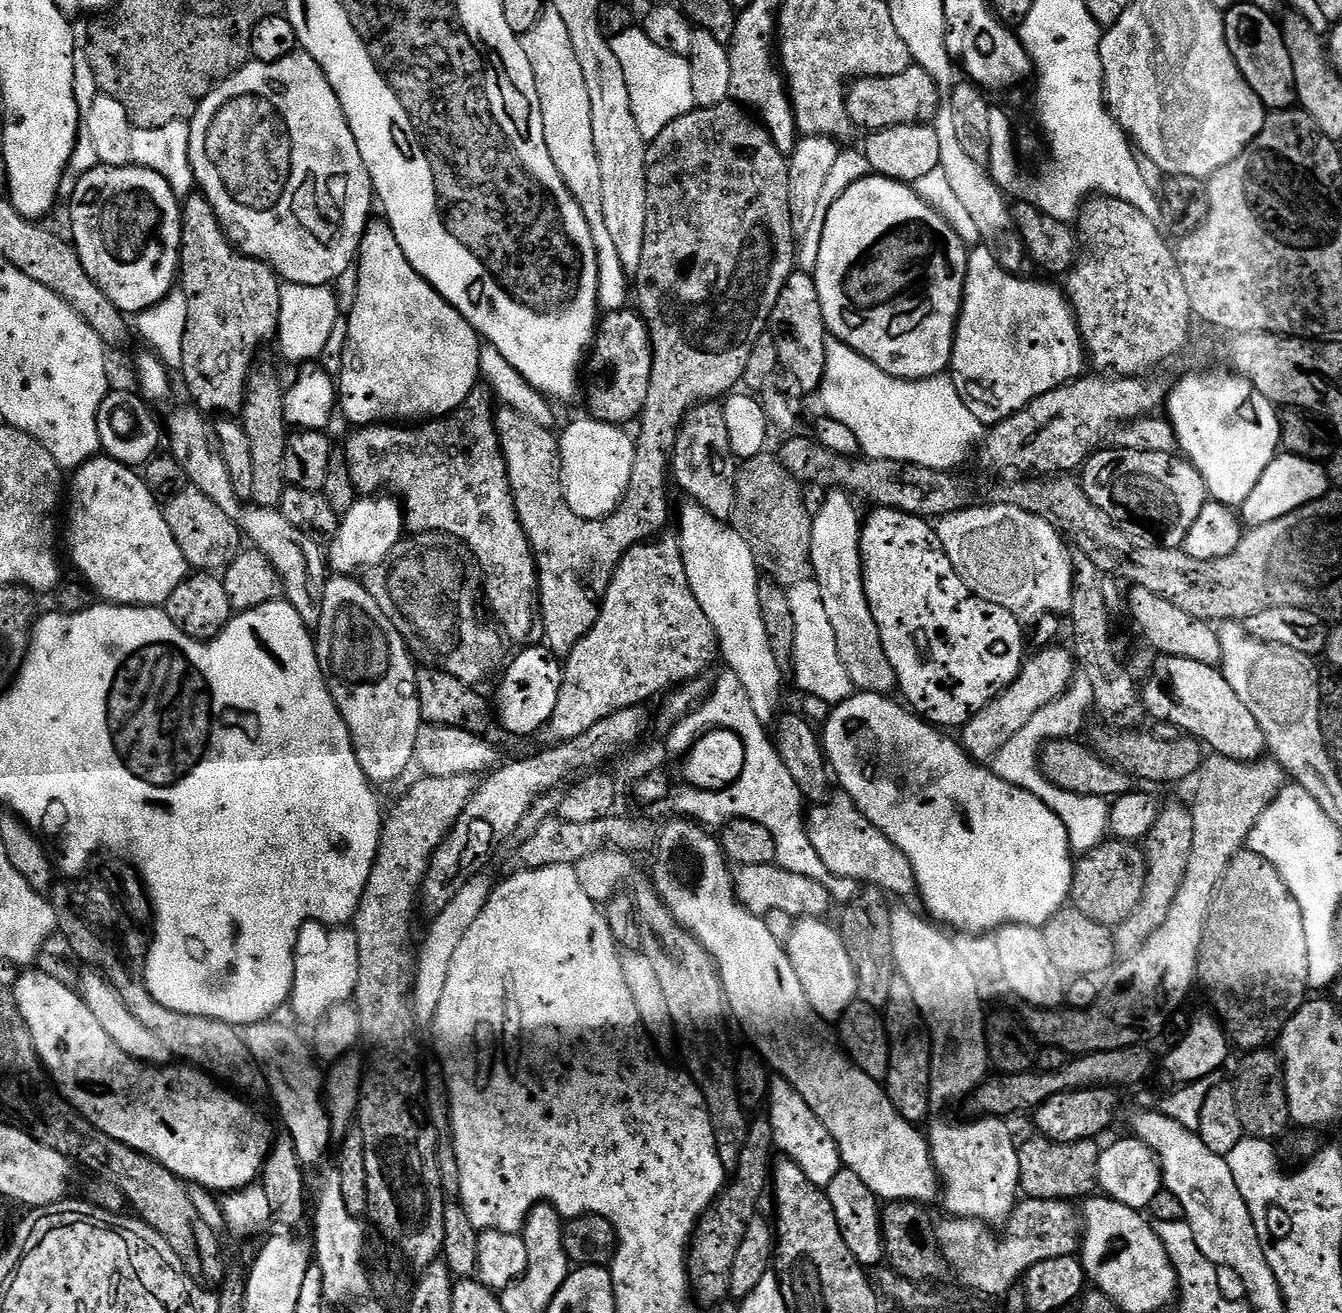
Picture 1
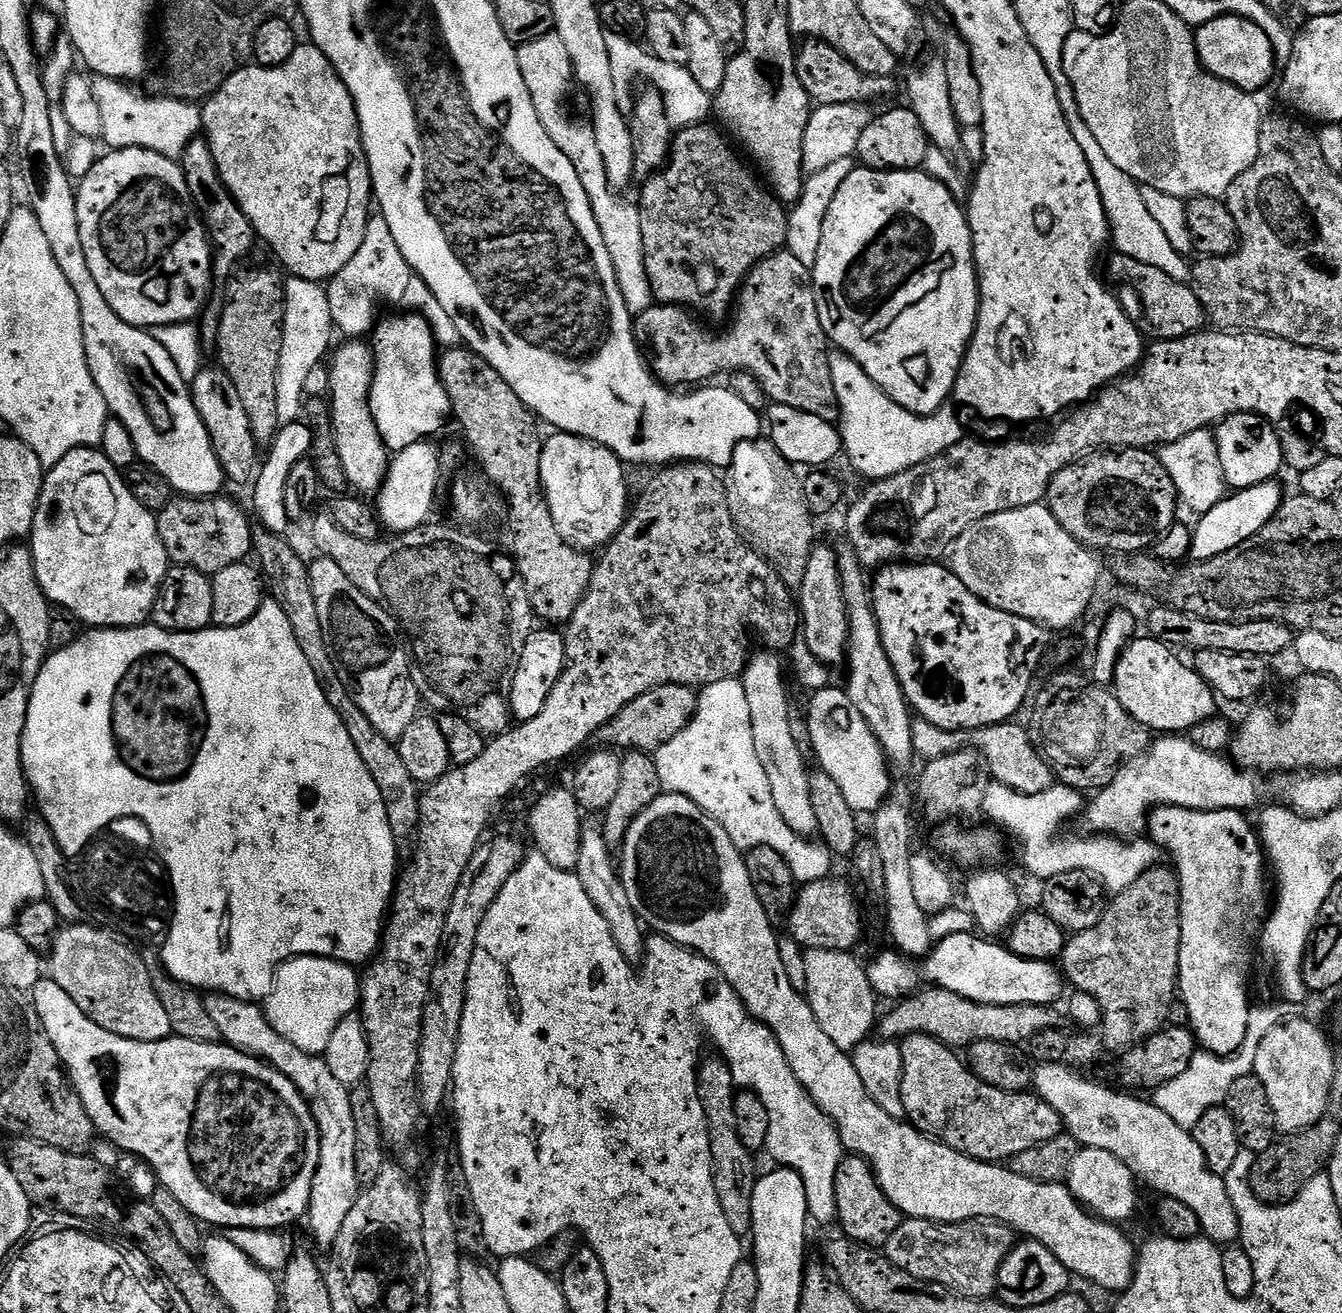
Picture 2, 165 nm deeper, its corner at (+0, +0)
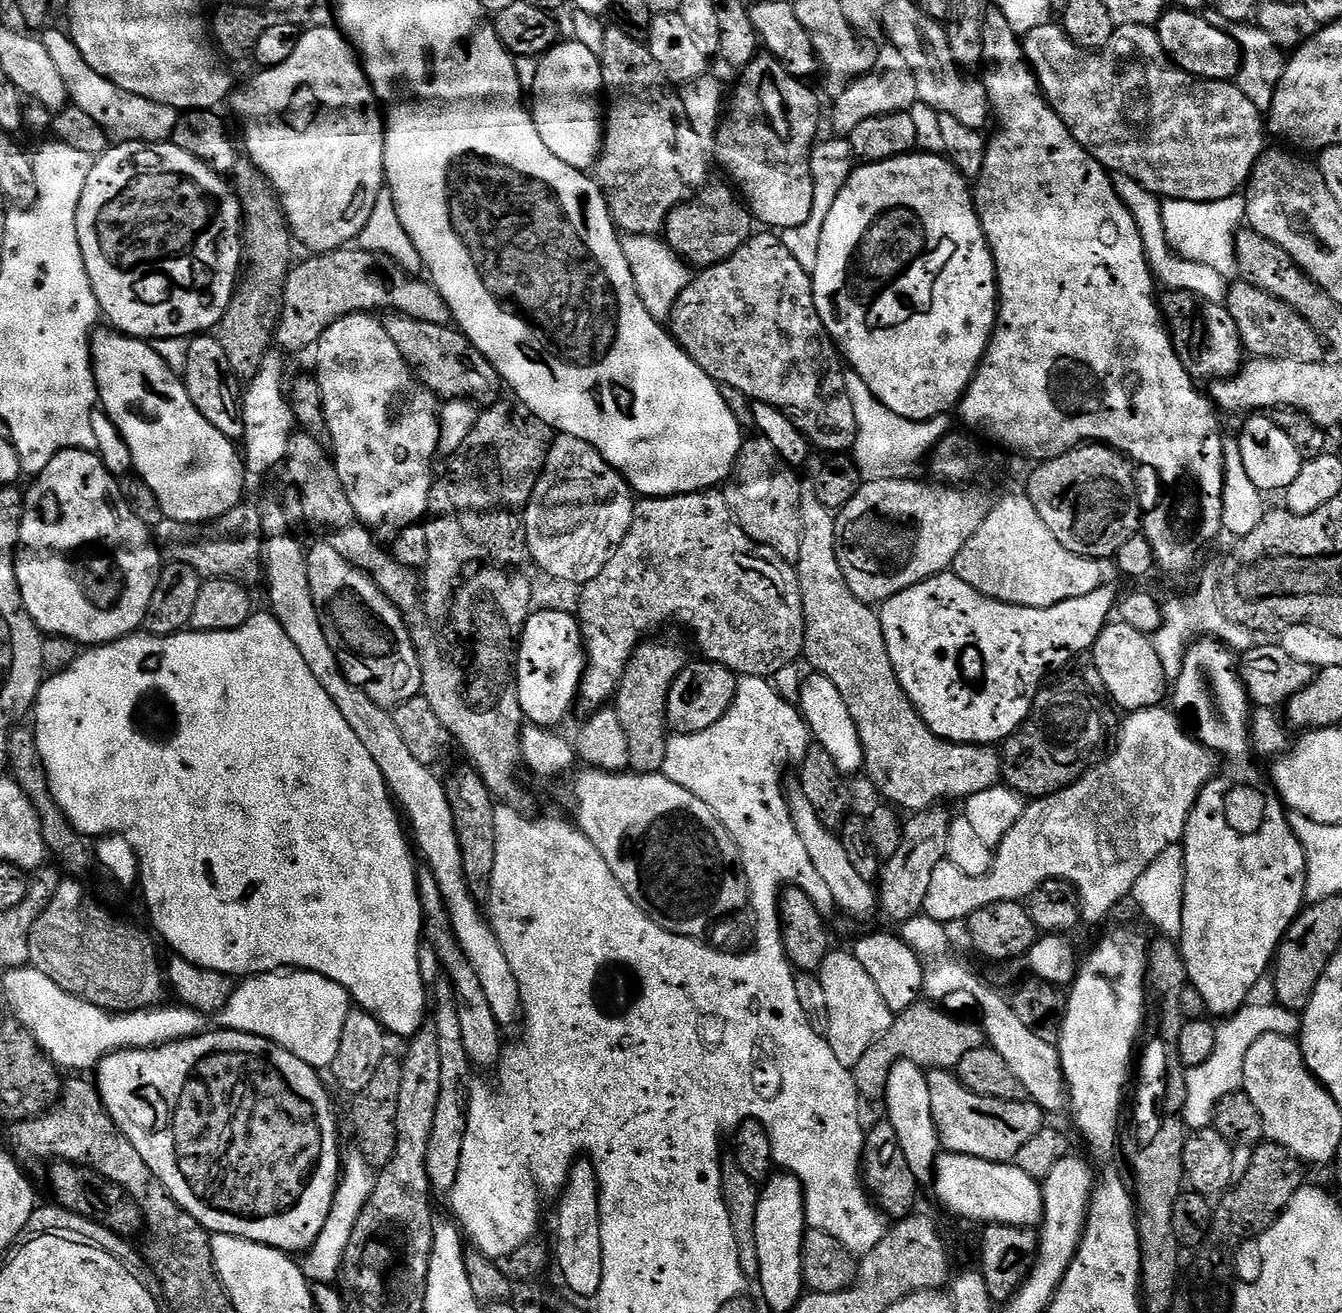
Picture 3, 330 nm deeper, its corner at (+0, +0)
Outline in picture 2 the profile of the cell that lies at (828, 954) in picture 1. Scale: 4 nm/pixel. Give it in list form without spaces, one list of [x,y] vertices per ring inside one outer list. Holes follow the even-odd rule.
[[[838,950],[805,951],[808,1004],[818,1018],[818,1026],[831,1038],[838,1050],[852,1053],[859,1044],[873,1035],[878,1024],[878,995],[871,986],[867,967],[855,960],[852,952]]]

